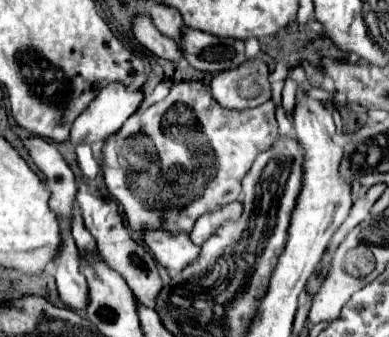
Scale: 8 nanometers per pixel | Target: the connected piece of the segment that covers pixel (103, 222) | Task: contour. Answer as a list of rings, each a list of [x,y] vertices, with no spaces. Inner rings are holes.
[[[86,182],[80,186],[80,190],[76,194],[76,200],[78,200],[80,208],[82,208],[84,224],[86,224],[88,232],[96,238],[98,252],[102,254],[102,258],[106,260],[106,264],[112,270],[116,270],[126,280],[126,284],[130,286],[130,290],[140,300],[140,304],[144,304],[148,308],[154,308],[154,300],[156,300],[158,292],[164,286],[162,280],[160,280],[160,276],[158,276],[158,268],[156,268],[154,256],[148,254],[146,246],[142,246],[136,240],[132,240],[132,236],[128,234],[128,230],[122,224],[122,216],[118,212],[116,202],[114,200],[104,200],[102,194],[94,186],[90,186]]]

